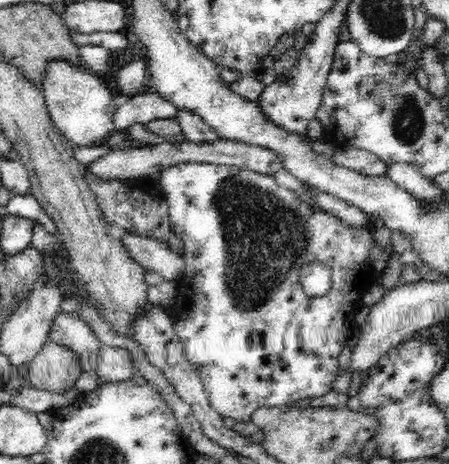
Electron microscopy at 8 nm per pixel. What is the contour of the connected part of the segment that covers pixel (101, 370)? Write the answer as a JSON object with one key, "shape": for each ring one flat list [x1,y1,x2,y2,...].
{"shape":[[103,344,98,353,98,368,96,368,96,375,101,385,125,381,136,374,134,370,136,366,128,350]]}

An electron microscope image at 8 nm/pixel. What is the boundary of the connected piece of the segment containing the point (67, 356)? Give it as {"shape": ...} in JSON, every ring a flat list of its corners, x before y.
{"shape":[[48,341,28,364,27,385,36,390,61,393,74,387,75,380,82,374,79,356,72,349]]}

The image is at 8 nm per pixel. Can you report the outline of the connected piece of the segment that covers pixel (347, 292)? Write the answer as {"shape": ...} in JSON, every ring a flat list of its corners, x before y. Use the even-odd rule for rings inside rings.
{"shape":[[185,162,169,166,154,175,159,179,159,184,163,185,163,193,169,206,169,221,174,233,182,238,182,256,185,260,184,276,177,284,179,305,184,310,180,310,180,322,174,322,175,333,179,337,184,357,202,379,203,390,206,391,211,408,223,418,231,418,236,423,247,423,251,421,252,414,258,408,288,407,298,400,316,398,329,392,332,382,338,376,338,356,353,335,353,332,346,328,350,323,350,317,362,306,361,295,368,292,376,278,375,271,368,261,368,252,375,244,373,232,376,228,373,225,352,228,322,209,305,204,295,191,278,185,272,175,263,175,238,166],[311,262,322,262,332,268,331,291,325,296,308,297,300,283,304,264]]}

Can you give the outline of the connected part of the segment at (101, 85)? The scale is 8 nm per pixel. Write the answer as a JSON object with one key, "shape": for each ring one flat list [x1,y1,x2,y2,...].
{"shape":[[58,59,46,69,46,78,40,84,52,122,62,131,71,146,97,146,108,139,114,130,113,116,117,103,106,81,92,76,85,68]]}

